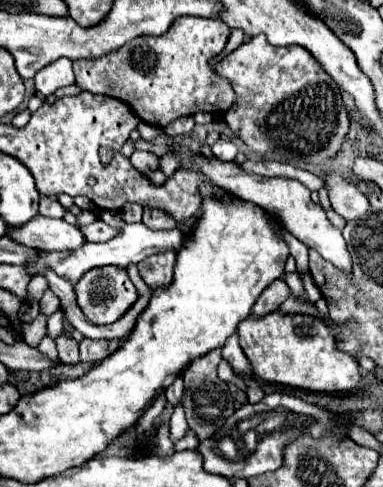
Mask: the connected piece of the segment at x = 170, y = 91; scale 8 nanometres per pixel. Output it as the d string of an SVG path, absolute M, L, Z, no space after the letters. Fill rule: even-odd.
M184 16L162 36L134 38L116 54L98 60L76 60L76 84L94 94L120 98L132 106L138 118L160 128L196 112L228 112L234 104L234 90L210 68L210 60L224 50L228 36L230 28L222 20Z

